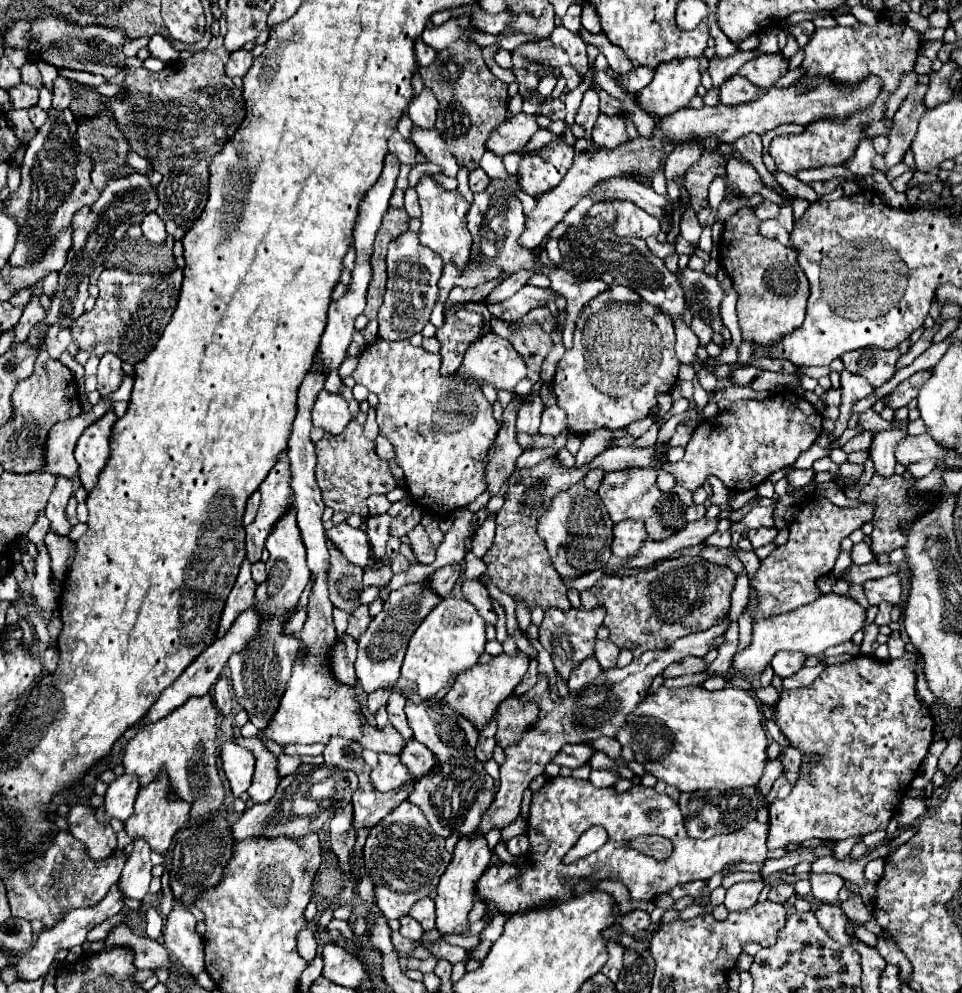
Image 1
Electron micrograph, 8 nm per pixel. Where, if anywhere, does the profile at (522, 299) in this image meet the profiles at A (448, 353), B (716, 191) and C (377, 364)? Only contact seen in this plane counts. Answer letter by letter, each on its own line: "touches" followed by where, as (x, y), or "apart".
A: touches (488, 310)
B: apart
C: apart

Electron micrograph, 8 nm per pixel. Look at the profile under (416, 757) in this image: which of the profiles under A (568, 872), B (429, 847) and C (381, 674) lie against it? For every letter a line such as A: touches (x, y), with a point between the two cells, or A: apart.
A: apart
B: apart
C: apart

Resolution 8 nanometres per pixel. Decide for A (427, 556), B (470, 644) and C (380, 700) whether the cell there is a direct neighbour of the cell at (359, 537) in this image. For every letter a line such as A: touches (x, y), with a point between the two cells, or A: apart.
A: apart
B: apart
C: apart

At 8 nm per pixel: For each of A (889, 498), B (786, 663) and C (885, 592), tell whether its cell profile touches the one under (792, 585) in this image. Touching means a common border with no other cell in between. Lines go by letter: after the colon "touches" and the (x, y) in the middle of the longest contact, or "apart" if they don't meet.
A: touches (873, 509)
B: apart
C: apart

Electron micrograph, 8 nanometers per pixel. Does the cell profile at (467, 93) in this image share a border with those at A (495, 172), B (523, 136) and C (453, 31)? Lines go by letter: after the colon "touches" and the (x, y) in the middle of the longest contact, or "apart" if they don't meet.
A: touches (481, 157)
B: touches (491, 132)
C: touches (455, 43)

